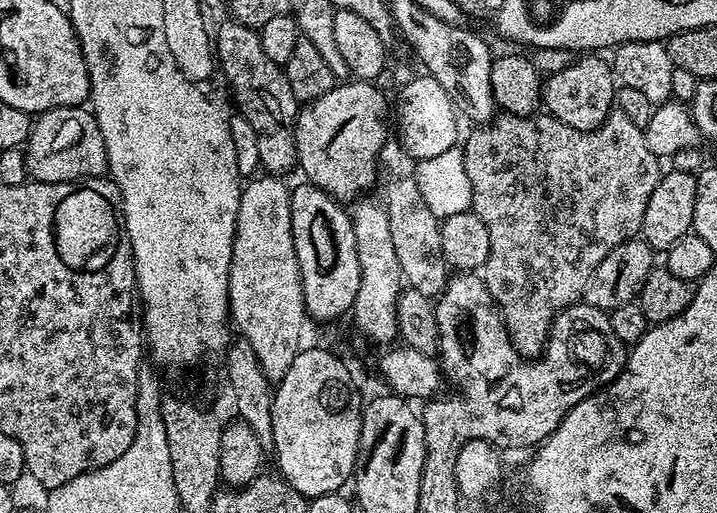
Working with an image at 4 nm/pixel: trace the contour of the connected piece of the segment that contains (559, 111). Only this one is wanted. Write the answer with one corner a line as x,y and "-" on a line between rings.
584,54
564,70
549,75
542,84
542,104
547,115
574,130
592,130
602,124
616,102
618,80
613,67
600,54

